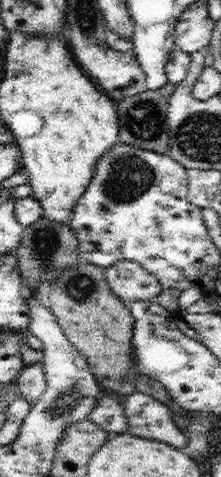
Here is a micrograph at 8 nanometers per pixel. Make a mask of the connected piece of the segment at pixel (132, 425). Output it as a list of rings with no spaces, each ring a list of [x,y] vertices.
[[[138,391],[131,395],[121,396],[121,400],[123,412],[127,418],[127,432],[185,450],[188,435],[177,428],[173,422],[173,413],[165,404]]]

